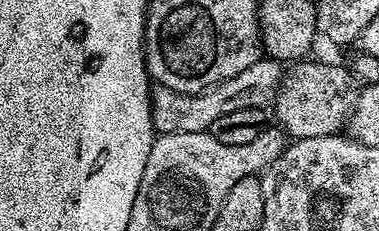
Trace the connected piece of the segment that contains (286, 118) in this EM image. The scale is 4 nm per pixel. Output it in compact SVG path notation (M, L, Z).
M304 59L295 66L296 78L277 93L274 102L276 117L283 132L289 138L330 137L339 134L347 126L348 116L360 94L356 77L342 64L327 65L324 61Z

